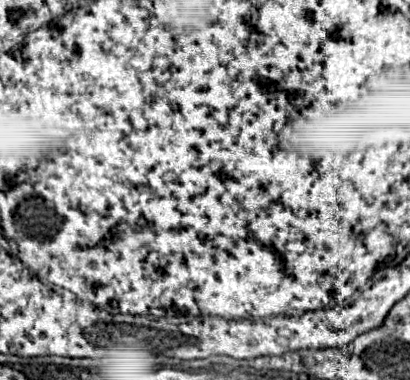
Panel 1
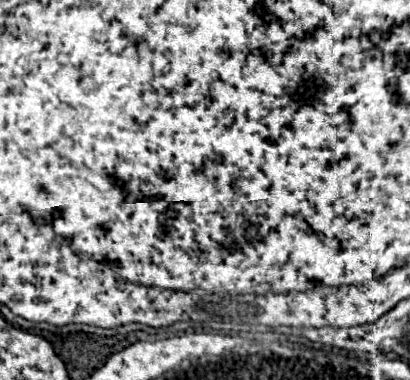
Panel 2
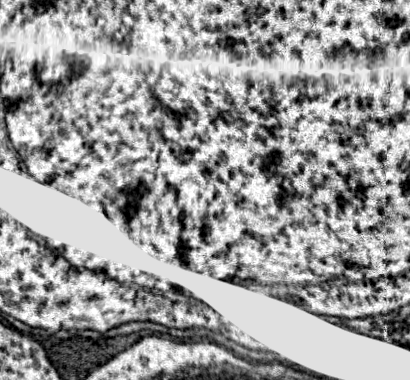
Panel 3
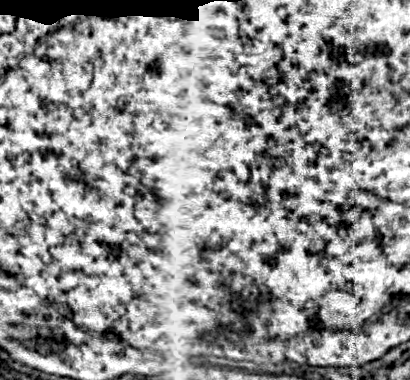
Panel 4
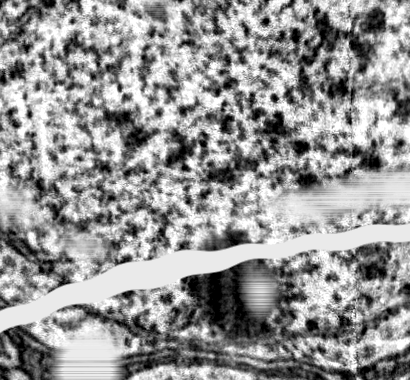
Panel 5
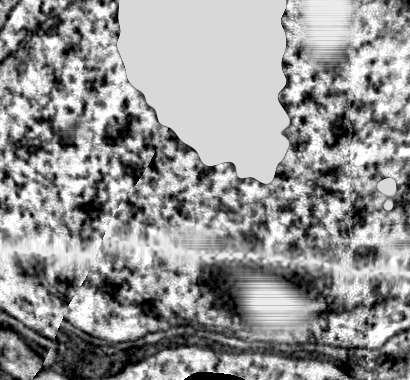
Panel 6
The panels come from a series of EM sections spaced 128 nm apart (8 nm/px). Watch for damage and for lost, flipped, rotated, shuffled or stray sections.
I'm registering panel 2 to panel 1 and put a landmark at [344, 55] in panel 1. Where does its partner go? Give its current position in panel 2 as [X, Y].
[350, 29]

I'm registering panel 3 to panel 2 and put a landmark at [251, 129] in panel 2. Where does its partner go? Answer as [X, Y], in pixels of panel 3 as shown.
[304, 116]

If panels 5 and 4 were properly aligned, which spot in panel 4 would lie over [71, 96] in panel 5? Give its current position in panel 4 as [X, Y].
[74, 139]

